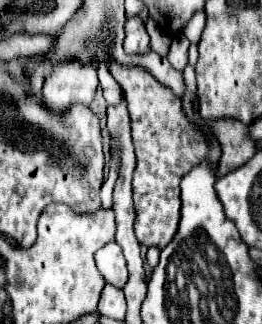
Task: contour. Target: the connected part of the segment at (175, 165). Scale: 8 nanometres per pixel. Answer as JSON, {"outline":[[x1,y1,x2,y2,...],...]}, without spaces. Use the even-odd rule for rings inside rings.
{"outline":[[115,61,107,63,113,79,121,85,125,101,127,101,127,111,131,117,131,137,133,147,135,147,135,157,137,157,137,165,133,171,133,203,135,203,135,235,139,239,141,245,145,247,159,247,163,249,175,235,177,231,177,223,179,223,179,209,181,209,181,193,179,193,179,181,181,177,191,171,197,163,201,163,203,159,211,159,217,161,221,155,221,149,217,143,207,143,205,139,201,139,201,135,197,135,197,131,191,127,191,123,185,119,185,113,181,111,181,99,173,95,173,91,169,91,169,87,157,83,157,79,153,75,149,75,143,67,127,67,127,65,119,65]]}

